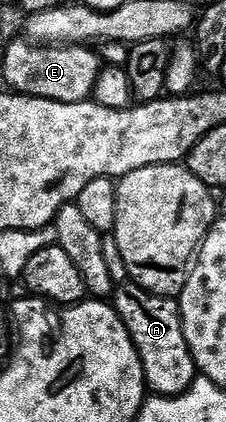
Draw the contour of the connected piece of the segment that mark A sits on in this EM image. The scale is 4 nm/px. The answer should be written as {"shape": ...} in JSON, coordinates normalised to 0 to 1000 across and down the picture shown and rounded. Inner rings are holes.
{"shape":[[[549,668],[504,694],[504,727],[611,829],[650,927],[695,938],[801,938],[832,927],[876,884],[841,820],[823,820],[792,718],[757,701],[681,697],[624,673]]]}

